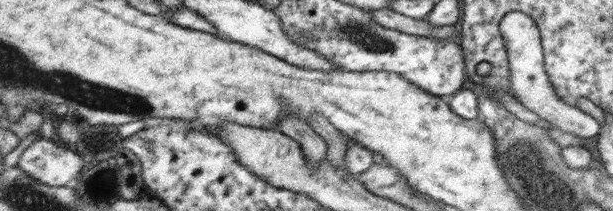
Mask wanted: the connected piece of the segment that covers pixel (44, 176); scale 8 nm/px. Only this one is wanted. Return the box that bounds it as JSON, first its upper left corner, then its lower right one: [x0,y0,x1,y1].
[18,138,86,186]

